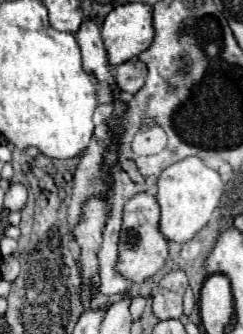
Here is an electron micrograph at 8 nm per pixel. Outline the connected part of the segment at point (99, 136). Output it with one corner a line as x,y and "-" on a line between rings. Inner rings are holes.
108,123
98,125
86,153
82,155
82,159
78,163
78,169
76,169
76,175
74,175
72,203
68,207
68,223
70,223
70,227
74,227
78,223
78,217
80,217
80,211
82,211
82,201
86,197
98,195
98,193
102,193
106,189
102,179
100,179
100,185
96,185
96,177
100,177
98,165
102,163
102,153
106,151
106,145
110,143
110,139
112,139
112,133
108,129

